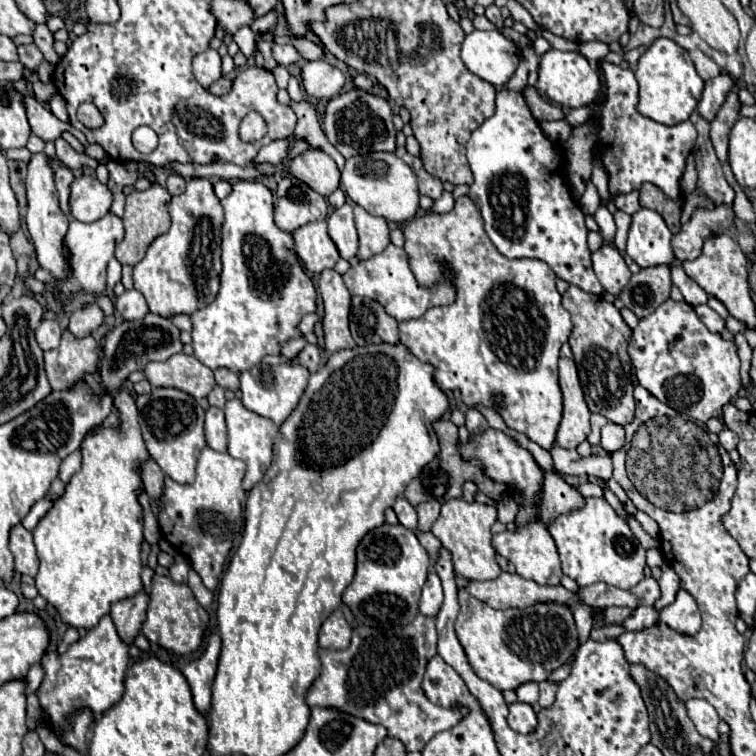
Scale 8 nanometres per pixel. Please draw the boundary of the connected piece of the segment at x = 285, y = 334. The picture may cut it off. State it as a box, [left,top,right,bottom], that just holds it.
[192,181,316,373]

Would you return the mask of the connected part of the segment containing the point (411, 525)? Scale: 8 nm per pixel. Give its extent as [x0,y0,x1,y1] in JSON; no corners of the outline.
[394,497,416,531]

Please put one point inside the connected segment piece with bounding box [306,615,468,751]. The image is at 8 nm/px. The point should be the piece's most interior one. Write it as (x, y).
(377, 670)

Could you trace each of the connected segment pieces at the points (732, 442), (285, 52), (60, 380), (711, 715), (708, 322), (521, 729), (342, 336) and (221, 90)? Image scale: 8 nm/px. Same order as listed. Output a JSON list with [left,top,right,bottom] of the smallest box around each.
[[718,429,738,451],[272,43,302,65],[44,331,98,389],[686,699,718,741],[696,305,724,333],[508,703,536,733],[318,269,354,353],[208,77,232,95]]

